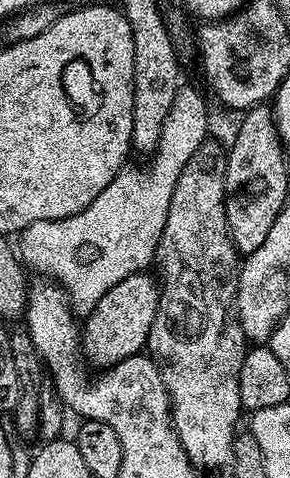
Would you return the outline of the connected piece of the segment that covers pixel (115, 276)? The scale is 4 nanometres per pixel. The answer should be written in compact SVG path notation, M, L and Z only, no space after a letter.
M183 87L179 89L176 99L172 99L172 111L168 111L168 119L164 119L164 131L160 131L160 143L154 150L150 161L143 169L130 169L131 167L123 167L116 175L116 179L112 179L112 183L108 183L108 187L104 187L104 191L100 191L100 195L96 195L96 199L92 199L92 203L88 203L88 207L84 207L84 211L80 211L76 215L68 215L60 220L40 220L37 223L29 224L28 227L19 234L20 247L18 246L18 255L22 263L33 270L36 269L38 274L45 275L47 278L54 280L65 290L67 297L70 299L71 306L78 315L88 315L96 307L96 303L100 299L104 299L104 295L108 295L108 291L112 291L112 287L116 287L116 283L128 279L128 275L140 273L149 270L155 264L154 253L158 250L160 243L160 235L164 231L164 221L168 219L169 204L172 203L172 193L176 191L176 181L180 179L180 173L184 171L184 167L192 155L196 155L196 151L208 140L206 133L210 129L209 121L210 113L206 110L206 101L194 89Z

